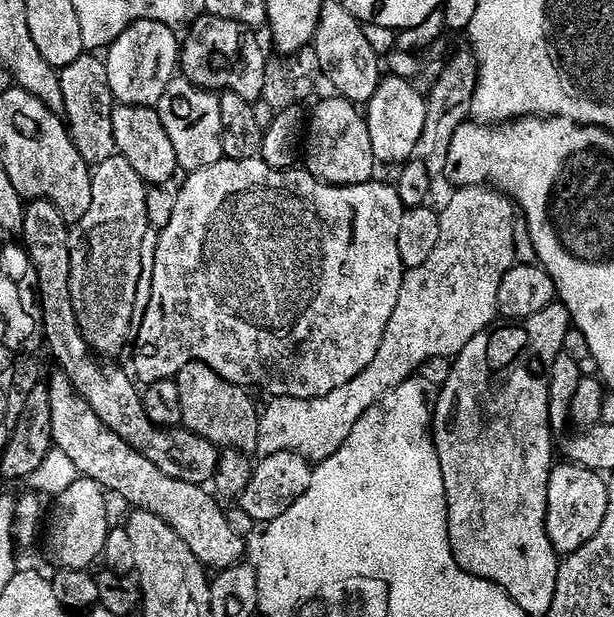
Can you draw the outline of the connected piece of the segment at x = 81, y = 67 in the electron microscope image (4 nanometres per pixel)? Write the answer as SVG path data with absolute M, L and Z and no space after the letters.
M85 54L77 58L68 68L59 72L61 94L63 95L63 111L65 123L70 131L71 140L77 146L81 158L88 166L97 166L117 153L113 138L113 99L110 92L107 66L95 54Z

